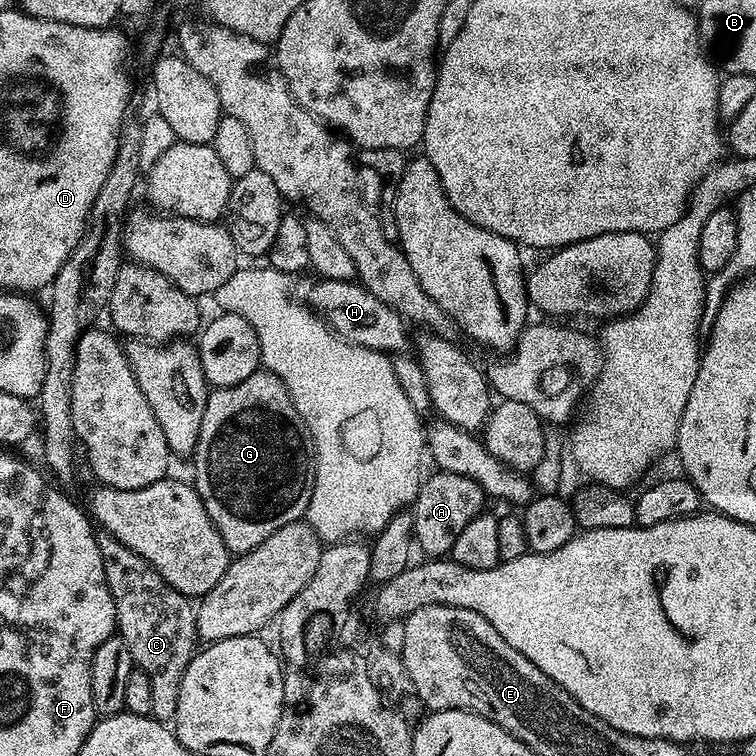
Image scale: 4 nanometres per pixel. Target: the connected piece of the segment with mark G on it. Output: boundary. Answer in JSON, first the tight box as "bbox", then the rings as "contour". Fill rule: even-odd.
{"bbox":[196,370,316,553],"contour":[[[257,370],[238,382],[238,386],[212,388],[206,410],[202,410],[202,430],[198,430],[196,460],[196,493],[206,506],[206,514],[214,522],[229,553],[249,552],[258,547],[274,530],[282,530],[290,522],[301,519],[308,511],[314,490],[316,457],[312,435],[302,422],[282,378],[267,370]]]}

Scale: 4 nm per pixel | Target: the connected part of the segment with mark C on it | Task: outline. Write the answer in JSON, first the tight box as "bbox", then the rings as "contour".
{"bbox":[96,534,198,722],"contour":[[[100,534],[96,541],[106,570],[106,586],[110,586],[110,598],[114,598],[116,632],[126,642],[133,665],[150,678],[151,717],[161,722],[175,721],[182,674],[186,674],[186,666],[198,651],[193,601],[174,590],[146,558],[134,554],[130,546],[122,546],[118,538]]]}

